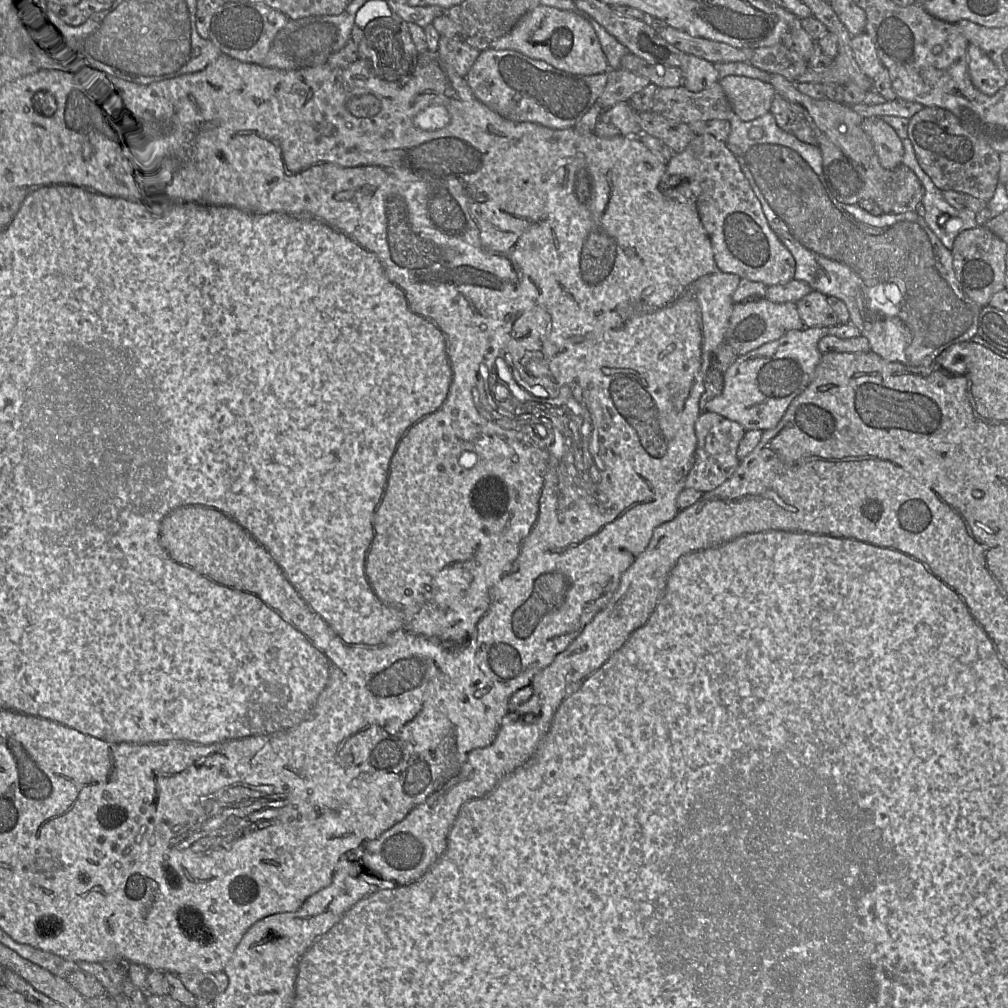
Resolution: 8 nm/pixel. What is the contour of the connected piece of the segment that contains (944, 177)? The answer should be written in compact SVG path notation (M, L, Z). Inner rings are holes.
M924 106L909 119L908 139L923 171L941 191L953 190L988 202L999 183L1000 154L970 134L948 110Z

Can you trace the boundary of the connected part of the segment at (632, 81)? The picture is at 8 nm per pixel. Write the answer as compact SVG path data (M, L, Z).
M608 70L606 86L595 103L598 103L603 111L619 102L630 101L633 94L641 91L651 81L644 76L637 75L628 70Z

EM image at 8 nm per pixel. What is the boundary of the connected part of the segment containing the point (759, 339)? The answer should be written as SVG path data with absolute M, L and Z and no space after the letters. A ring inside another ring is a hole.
M766 298L749 300L734 304L726 332L726 342L739 357L759 348L763 344L781 338L789 331L801 330L804 327L794 302L775 303Z

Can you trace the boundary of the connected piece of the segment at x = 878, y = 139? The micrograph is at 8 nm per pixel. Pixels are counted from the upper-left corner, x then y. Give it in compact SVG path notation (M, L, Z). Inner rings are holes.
M881 117L864 118L862 129L872 141L879 163L884 169L894 170L902 164L902 141Z

